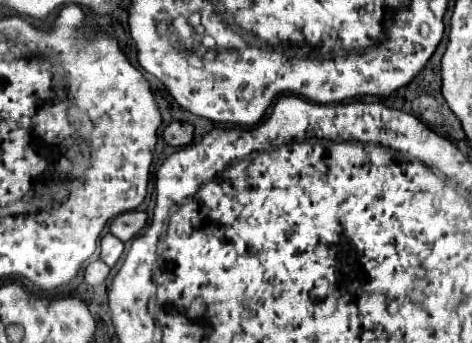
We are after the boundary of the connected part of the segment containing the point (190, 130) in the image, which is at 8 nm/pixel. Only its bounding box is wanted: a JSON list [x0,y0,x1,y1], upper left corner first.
[162,121,194,147]

